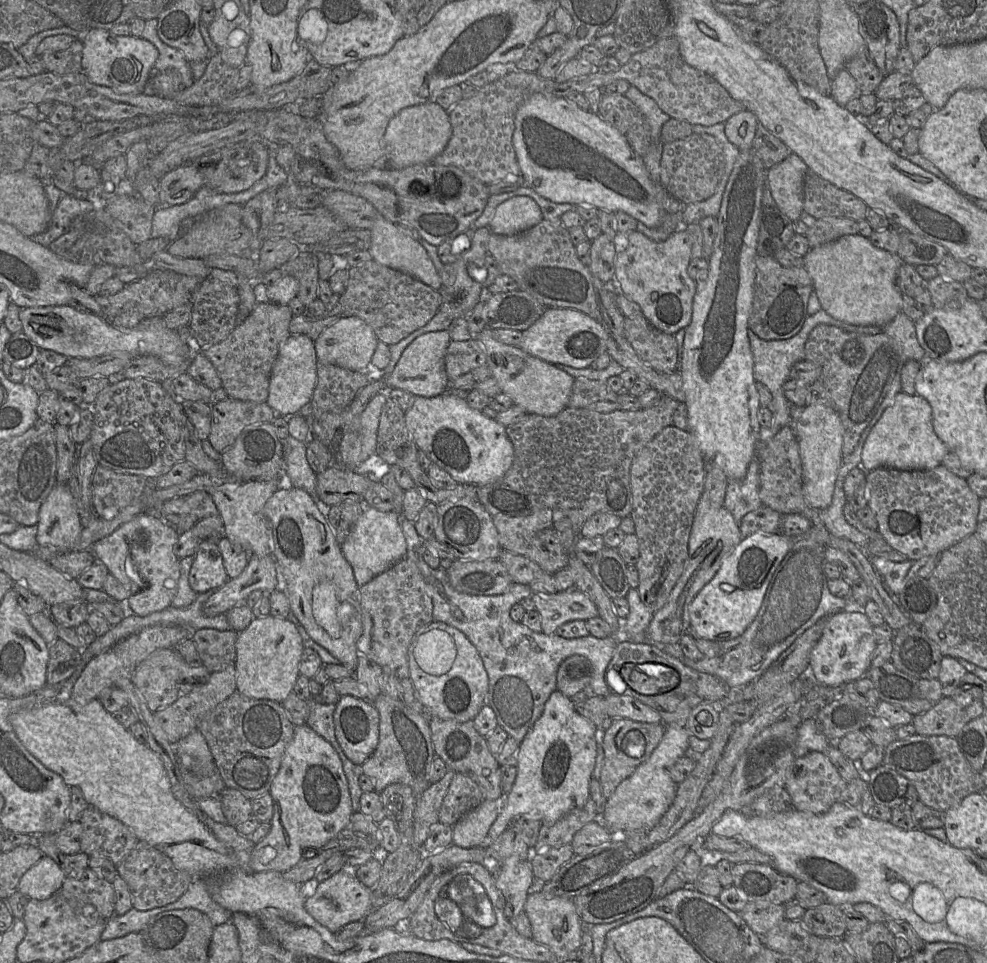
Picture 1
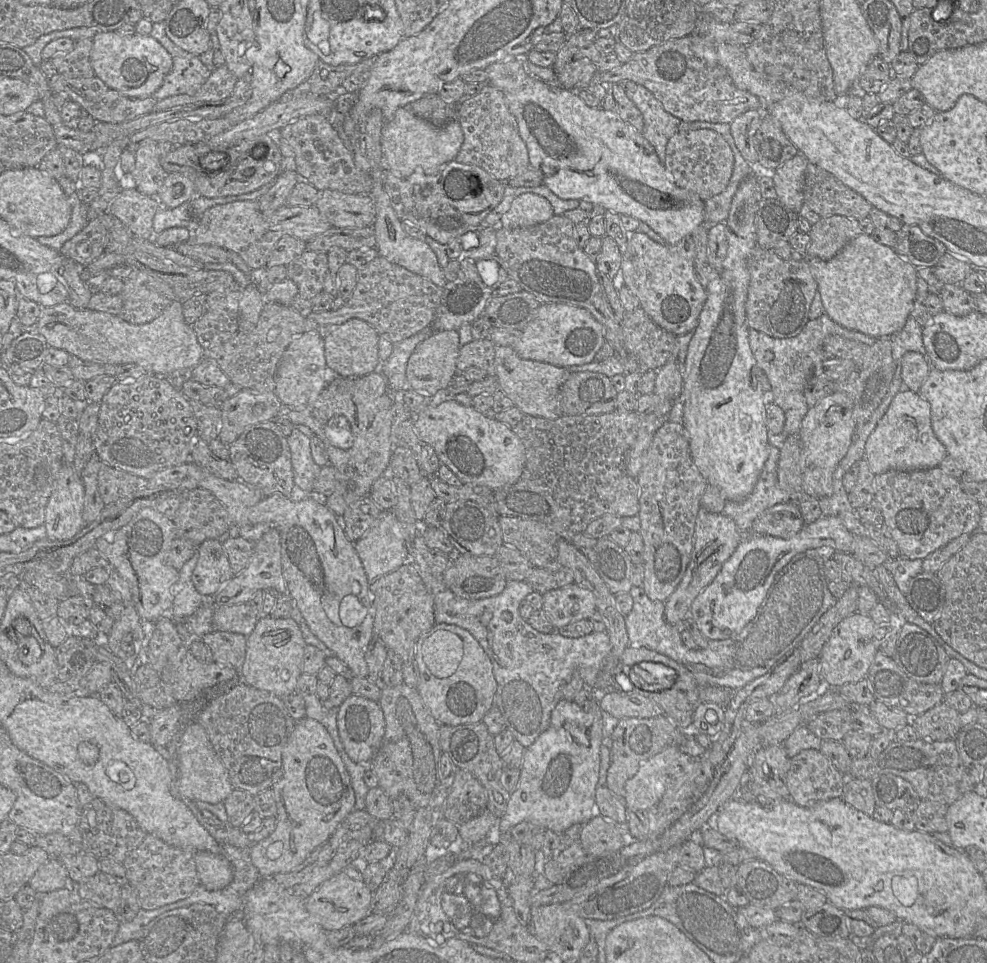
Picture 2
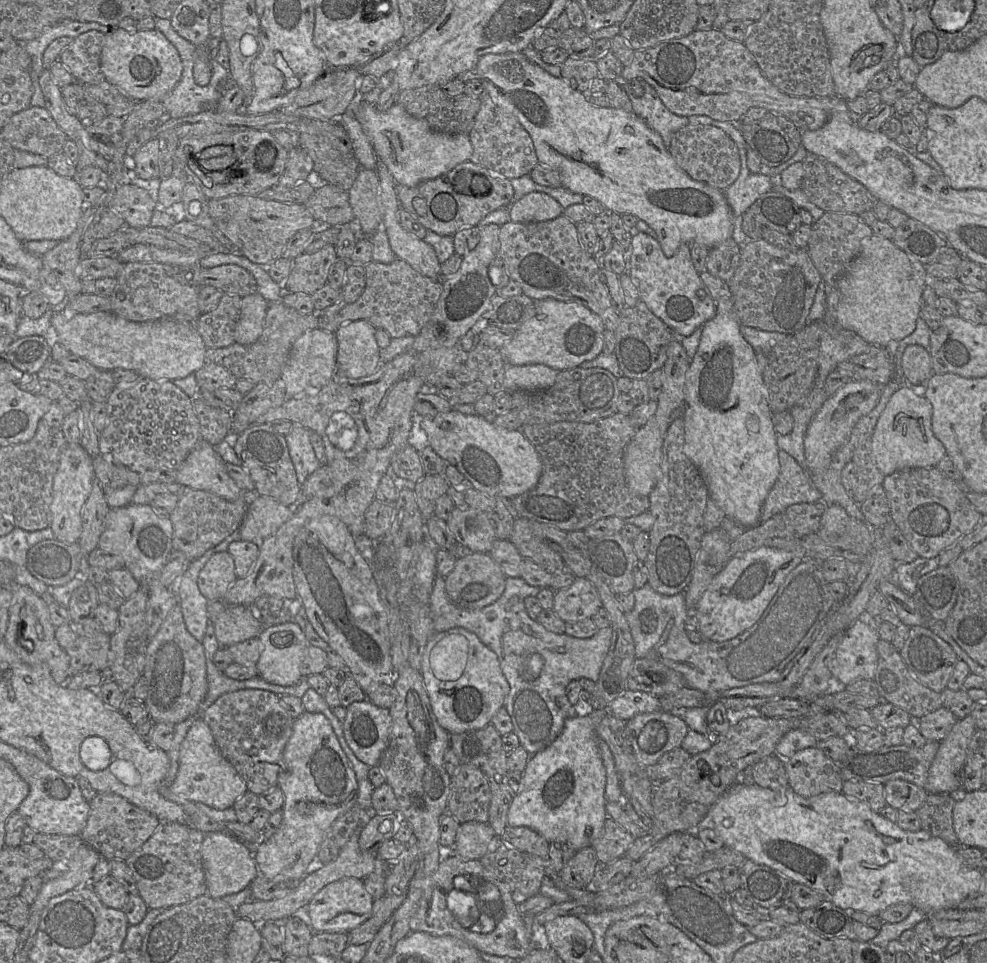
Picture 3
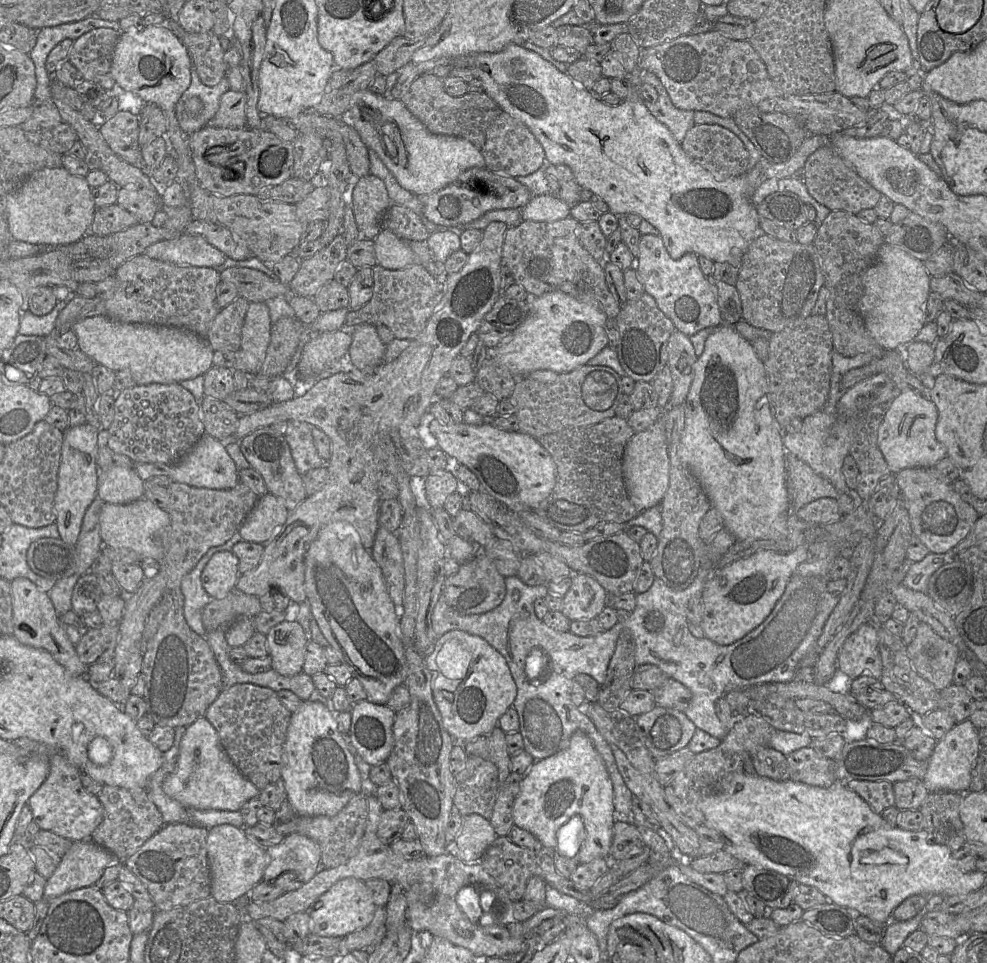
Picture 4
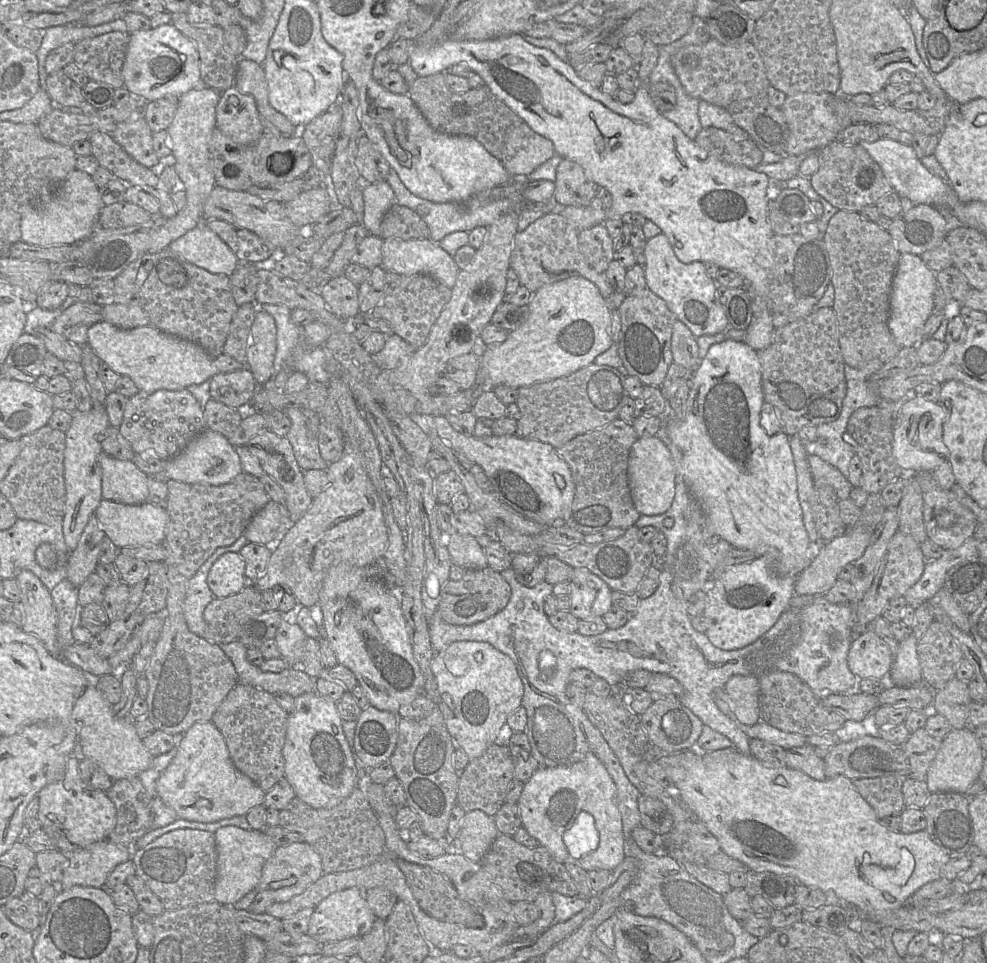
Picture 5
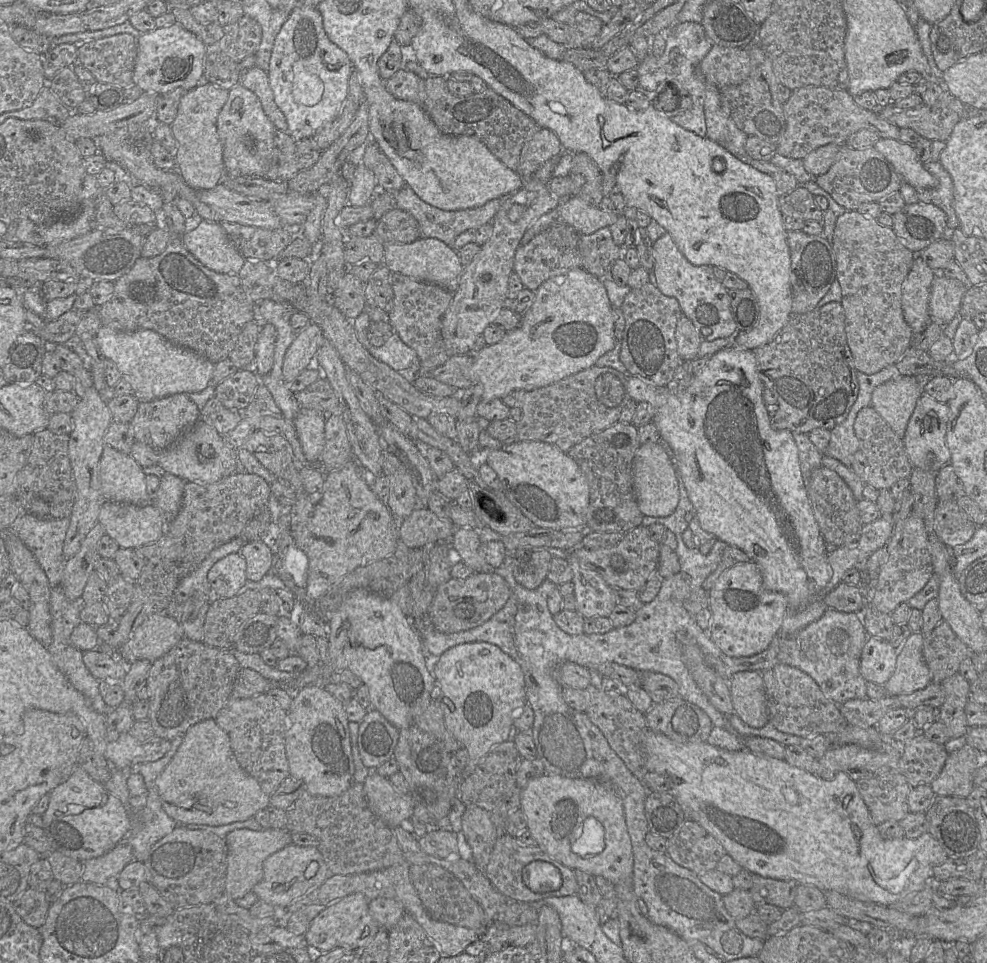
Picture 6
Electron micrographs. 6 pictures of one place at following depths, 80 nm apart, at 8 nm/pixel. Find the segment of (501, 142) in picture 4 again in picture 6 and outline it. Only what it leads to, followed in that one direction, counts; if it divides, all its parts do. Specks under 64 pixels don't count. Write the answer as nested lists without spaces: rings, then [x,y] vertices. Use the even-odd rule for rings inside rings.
[[[540,128],[521,152],[517,174],[524,180],[532,176],[546,161],[562,155],[562,144],[551,130]]]

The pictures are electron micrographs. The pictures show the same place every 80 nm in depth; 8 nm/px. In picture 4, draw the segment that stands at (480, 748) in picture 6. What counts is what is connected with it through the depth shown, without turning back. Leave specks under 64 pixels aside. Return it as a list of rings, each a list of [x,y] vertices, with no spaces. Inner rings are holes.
[[[451,630],[439,637],[434,642],[433,652],[424,657],[431,671],[433,698],[441,714],[443,726],[457,744],[489,734],[498,726],[500,717],[512,707],[517,686],[507,661],[483,638],[461,630]]]

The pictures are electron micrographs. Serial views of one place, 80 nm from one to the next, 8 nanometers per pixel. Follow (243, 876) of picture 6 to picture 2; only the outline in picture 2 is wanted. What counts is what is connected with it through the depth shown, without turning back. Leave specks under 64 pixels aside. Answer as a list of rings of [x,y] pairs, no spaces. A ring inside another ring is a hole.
[[[197,851],[195,863],[199,880],[208,890],[221,890],[233,880],[232,865],[222,853]]]

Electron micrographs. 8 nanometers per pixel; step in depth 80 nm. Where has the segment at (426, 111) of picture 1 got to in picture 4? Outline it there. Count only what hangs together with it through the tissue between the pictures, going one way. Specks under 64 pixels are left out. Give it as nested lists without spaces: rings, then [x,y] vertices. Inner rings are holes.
[[[368,89],[361,90],[352,97],[348,110],[341,117],[334,118],[341,118],[351,125],[367,148],[377,153],[398,183],[416,195],[429,194],[455,182],[459,175],[469,168],[485,167],[482,152],[473,143],[462,137],[431,133],[399,99],[389,99]]]

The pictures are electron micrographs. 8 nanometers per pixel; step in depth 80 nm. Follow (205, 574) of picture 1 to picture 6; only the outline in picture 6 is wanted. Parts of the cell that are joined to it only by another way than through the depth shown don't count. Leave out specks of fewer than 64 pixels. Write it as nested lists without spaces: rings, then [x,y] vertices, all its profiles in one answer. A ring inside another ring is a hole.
[[[231,553],[217,561],[208,572],[208,581],[217,598],[230,598],[245,589],[246,561],[239,553]]]

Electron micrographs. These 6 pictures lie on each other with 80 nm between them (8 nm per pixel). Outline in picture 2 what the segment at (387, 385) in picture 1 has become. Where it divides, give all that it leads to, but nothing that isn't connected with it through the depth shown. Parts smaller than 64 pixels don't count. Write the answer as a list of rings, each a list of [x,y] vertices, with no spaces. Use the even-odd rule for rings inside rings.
[[[456,330],[435,332],[419,343],[406,366],[408,388],[428,397],[434,397],[438,391],[444,390],[450,379],[457,374],[456,361],[460,347]]]

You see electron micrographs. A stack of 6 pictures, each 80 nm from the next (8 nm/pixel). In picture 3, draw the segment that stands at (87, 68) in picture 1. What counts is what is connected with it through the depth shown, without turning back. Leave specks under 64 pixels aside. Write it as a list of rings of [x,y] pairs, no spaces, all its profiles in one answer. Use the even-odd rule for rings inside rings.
[[[112,28],[104,33],[100,66],[105,80],[134,101],[162,101],[178,84],[183,69],[175,46],[156,29],[130,33]]]

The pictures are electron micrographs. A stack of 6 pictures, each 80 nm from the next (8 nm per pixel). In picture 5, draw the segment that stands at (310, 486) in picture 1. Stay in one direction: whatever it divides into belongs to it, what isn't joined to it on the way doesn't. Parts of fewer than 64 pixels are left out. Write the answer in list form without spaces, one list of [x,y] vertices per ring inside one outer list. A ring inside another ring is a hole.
[[[291,407],[285,410],[285,413],[291,422],[286,438],[292,445],[294,456],[301,470],[327,470],[328,463],[321,457],[317,435],[309,429],[309,419],[304,411]]]

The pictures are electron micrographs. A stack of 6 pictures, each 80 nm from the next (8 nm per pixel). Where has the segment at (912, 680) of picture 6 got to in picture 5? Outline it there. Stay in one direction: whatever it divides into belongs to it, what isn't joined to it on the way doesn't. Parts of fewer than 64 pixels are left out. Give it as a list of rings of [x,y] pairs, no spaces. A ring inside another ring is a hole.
[[[910,633],[899,643],[899,649],[888,676],[882,683],[886,688],[909,688],[922,684],[923,675],[917,654],[918,639]]]

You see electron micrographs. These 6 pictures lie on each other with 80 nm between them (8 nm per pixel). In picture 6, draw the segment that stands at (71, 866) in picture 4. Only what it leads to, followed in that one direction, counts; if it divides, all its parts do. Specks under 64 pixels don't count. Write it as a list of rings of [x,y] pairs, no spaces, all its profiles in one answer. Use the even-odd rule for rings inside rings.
[[[121,842],[104,855],[82,862],[81,881],[107,886],[108,880],[118,876],[123,868],[133,860],[131,847],[127,842]]]

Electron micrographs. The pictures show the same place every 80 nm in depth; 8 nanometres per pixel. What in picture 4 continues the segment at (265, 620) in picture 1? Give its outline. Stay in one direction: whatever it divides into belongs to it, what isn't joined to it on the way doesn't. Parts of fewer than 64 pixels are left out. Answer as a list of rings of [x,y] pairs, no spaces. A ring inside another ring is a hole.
[[[283,621],[272,627],[266,641],[272,670],[284,676],[303,671],[309,636],[298,622]]]

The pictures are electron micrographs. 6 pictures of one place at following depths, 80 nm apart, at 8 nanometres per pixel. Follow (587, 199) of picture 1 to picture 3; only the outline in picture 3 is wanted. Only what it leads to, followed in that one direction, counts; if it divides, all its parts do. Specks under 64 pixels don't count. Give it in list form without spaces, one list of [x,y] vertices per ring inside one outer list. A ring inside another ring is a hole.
[[[522,52],[483,55],[479,58],[475,68],[481,75],[485,93],[491,97],[496,105],[501,107],[504,111],[513,114],[529,133],[535,147],[539,164],[559,171],[562,182],[561,187],[582,196],[595,198],[606,207],[608,212],[615,212],[619,215],[631,214],[636,216],[639,220],[644,221],[656,232],[657,240],[666,257],[673,257],[683,243],[698,242],[705,245],[710,250],[727,239],[732,238],[734,231],[734,215],[725,198],[724,191],[713,188],[703,182],[696,181],[685,173],[677,165],[668,148],[665,147],[661,136],[652,130],[635,113],[629,113],[622,109],[611,107],[597,107],[590,104],[586,99],[585,93],[579,92],[571,87],[569,82],[562,77],[554,77],[541,67],[530,62]]]

